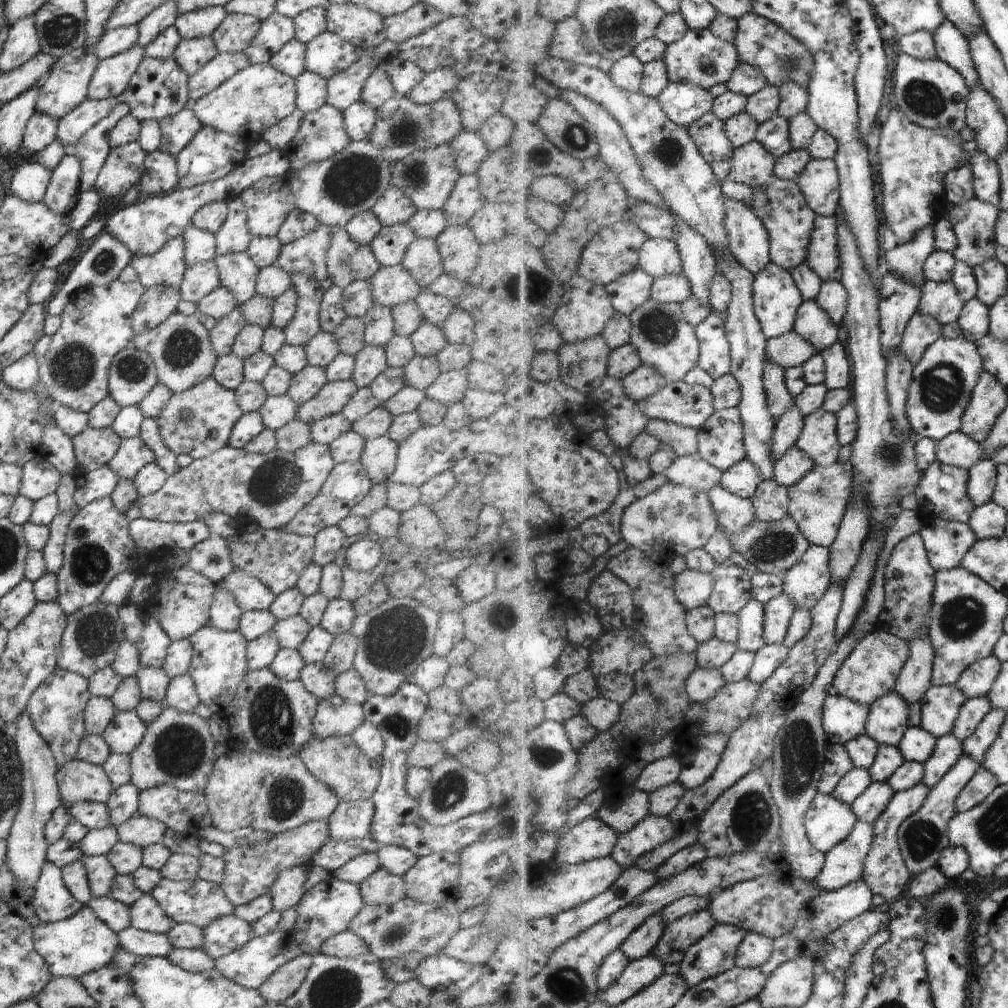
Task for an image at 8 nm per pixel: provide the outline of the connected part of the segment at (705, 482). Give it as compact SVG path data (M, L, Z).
M698 451L692 456L679 456L664 474L676 484L687 484L708 492L723 482L724 473L721 468L704 460Z

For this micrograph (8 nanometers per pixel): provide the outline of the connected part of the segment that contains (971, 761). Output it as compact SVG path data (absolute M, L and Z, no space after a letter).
M964 754L964 758L948 772L943 782L931 789L931 794L924 806L901 827L899 837L904 860L907 860L908 868L914 876L920 876L932 868L938 868L943 852L951 846L951 822L960 813L956 801L982 766L983 764L976 762L975 757Z

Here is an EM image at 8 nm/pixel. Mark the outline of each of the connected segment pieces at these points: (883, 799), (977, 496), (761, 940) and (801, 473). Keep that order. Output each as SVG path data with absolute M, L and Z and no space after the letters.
M873 782L852 808L855 808L856 816L859 816L860 821L875 824L887 811L896 793L889 782Z
M984 458L969 471L971 472L970 498L974 500L974 504L979 507L994 501L999 483L999 465L992 459Z
M748 933L740 946L738 967L763 967L775 955L775 939L760 933Z
M796 445L788 454L776 463L775 479L780 484L794 487L809 472L816 468L816 461L803 448Z

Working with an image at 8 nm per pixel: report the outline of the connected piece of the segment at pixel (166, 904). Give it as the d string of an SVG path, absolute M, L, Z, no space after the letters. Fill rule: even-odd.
M194 878L187 881L162 879L151 892L160 908L176 923L192 923L205 929L214 920L229 914L234 915L235 906L224 896L222 889L214 882Z

